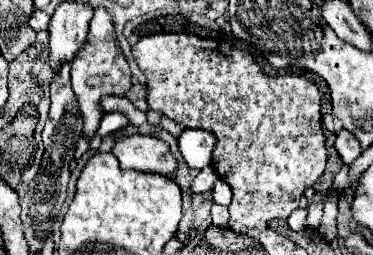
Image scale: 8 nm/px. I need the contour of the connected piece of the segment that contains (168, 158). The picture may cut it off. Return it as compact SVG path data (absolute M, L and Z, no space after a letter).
M132 134L132 136L116 138L112 154L118 158L120 168L124 170L158 172L158 174L166 174L168 178L176 176L174 174L176 160L168 144L154 136Z

